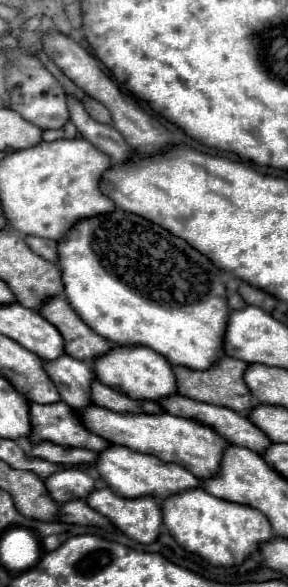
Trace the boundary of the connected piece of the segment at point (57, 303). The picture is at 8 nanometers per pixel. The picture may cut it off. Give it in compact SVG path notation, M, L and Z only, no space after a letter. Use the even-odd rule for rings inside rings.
M51 296L39 306L39 314L51 322L59 334L63 336L65 352L73 358L81 360L93 360L97 354L105 352L105 346L111 346L109 340L95 334L69 306L67 298Z

